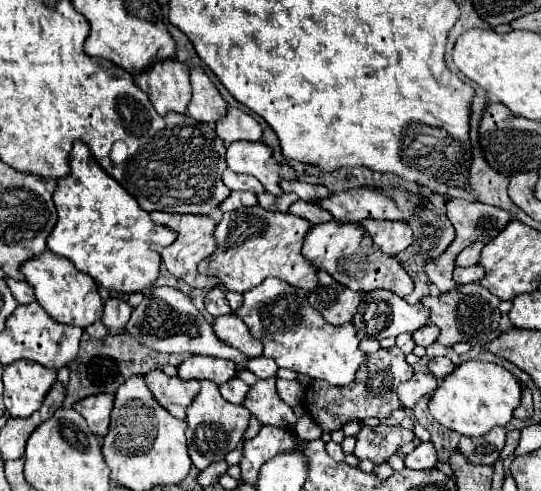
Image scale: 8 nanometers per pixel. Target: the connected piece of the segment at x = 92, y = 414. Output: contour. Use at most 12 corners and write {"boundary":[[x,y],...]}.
{"boundary":[[86,396],[74,404],[96,436],[108,434],[114,396]]}

